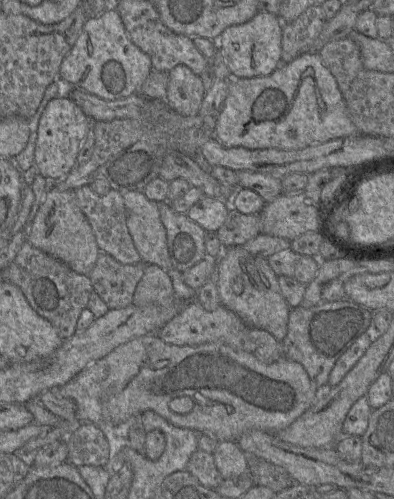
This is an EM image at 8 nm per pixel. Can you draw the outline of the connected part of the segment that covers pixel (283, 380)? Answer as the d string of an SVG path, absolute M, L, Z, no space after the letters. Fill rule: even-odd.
M148 334L132 339L92 362L67 384L59 387L56 393L74 401L77 407L76 420L93 423L98 427L118 426L134 416L152 410L174 426L209 434L219 441L236 441L249 430L275 434L285 429L311 407L317 398L317 387L300 363L286 357L273 363L264 363L253 354L222 342L176 346L164 342L157 334ZM184 396L193 400L193 409L187 414L173 412L171 402Z

